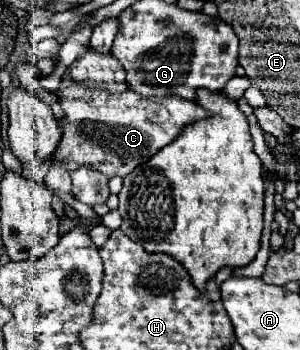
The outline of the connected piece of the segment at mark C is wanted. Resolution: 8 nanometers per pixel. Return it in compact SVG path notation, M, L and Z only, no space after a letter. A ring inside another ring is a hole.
M104 87L98 97L90 97L90 93L94 91L88 91L84 97L62 101L64 117L58 121L62 139L50 157L52 167L64 169L68 173L86 167L106 175L108 179L126 177L134 167L138 167L138 163L146 163L154 151L174 141L186 123L194 123L194 119L206 117L202 107L176 95L144 99L136 91L130 91L130 87L118 93L118 99Z

